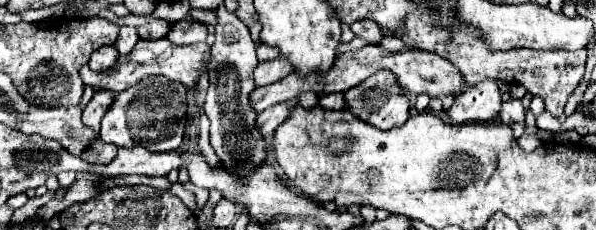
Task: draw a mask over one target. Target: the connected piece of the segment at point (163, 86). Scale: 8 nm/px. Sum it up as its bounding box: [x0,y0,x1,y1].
[101,75,187,151]

